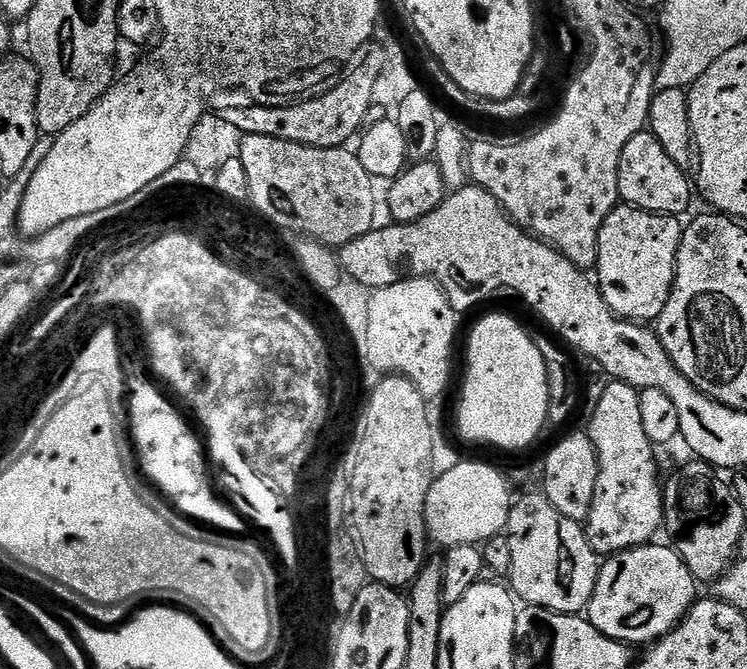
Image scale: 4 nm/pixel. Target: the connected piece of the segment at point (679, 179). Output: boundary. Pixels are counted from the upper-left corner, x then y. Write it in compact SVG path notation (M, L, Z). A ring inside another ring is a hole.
M639 132L626 142L626 150L622 150L622 158L618 162L618 190L621 201L627 207L641 208L659 216L679 217L680 212L686 211L692 204L691 187L689 173L683 172L678 162L673 162L670 154L662 150L652 132Z

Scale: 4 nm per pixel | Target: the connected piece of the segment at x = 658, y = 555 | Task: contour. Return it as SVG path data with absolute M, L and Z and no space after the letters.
M660 543L614 552L601 563L586 618L611 640L629 646L651 645L671 632L696 603L698 581L692 577L675 547Z

